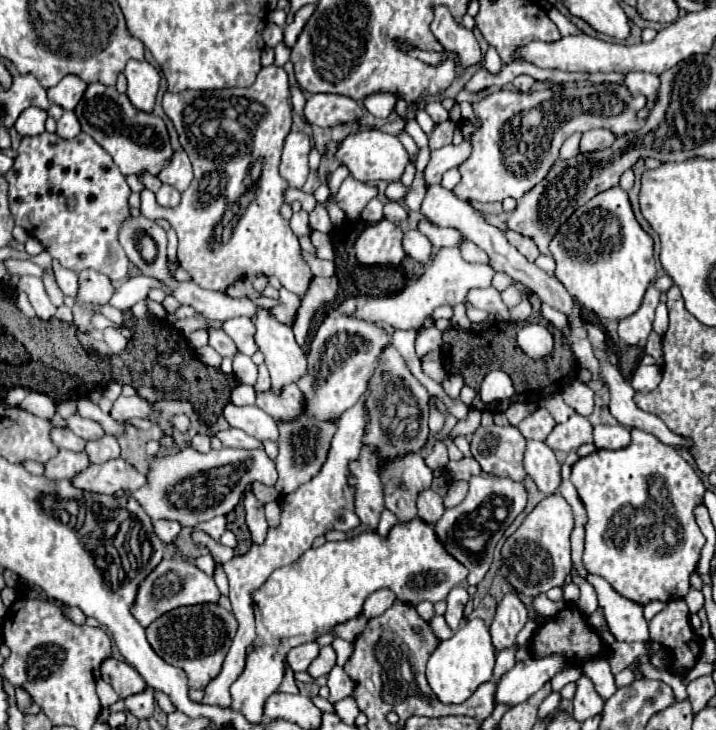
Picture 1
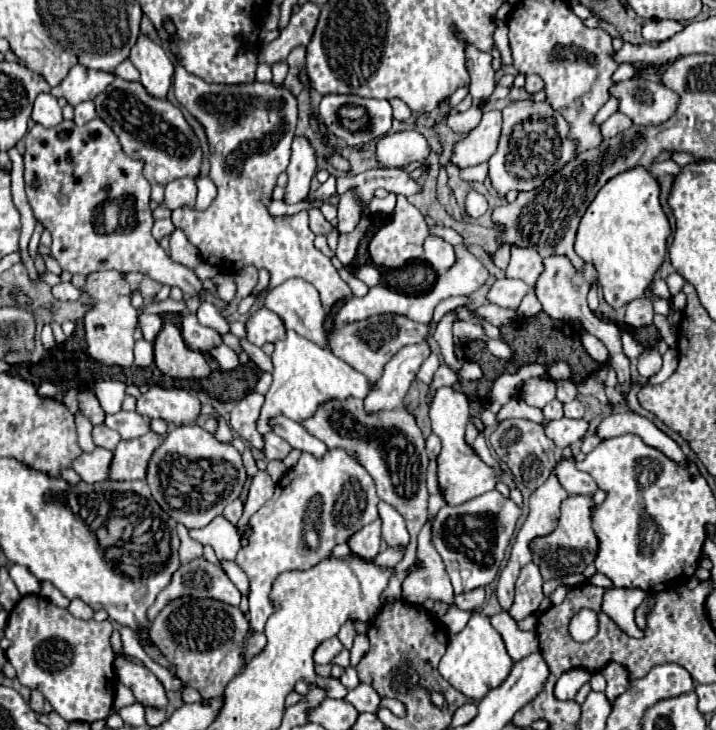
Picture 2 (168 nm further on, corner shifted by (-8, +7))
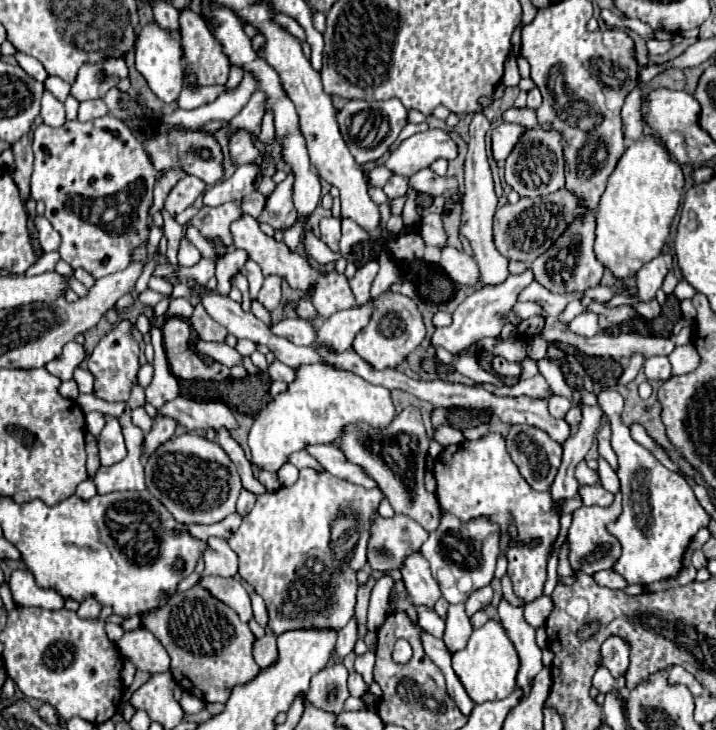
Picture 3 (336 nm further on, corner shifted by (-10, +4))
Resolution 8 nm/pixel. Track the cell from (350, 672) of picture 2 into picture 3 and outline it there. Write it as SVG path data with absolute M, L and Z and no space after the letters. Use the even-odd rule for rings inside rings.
M350 673L348 689L350 689L350 695L352 695L352 697L362 697L362 695L368 691L368 685L364 683L362 675L358 675L358 673Z

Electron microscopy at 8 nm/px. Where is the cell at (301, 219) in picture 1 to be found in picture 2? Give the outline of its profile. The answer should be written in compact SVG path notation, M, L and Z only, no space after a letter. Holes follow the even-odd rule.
M310 208L308 216L310 216L310 230L314 234L328 234L334 228L330 222L326 222L326 218L322 216L322 212L318 208Z

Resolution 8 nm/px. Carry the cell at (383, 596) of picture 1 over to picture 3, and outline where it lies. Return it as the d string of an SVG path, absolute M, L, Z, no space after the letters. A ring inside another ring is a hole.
M456 603L448 607L448 617L446 617L446 633L444 633L444 643L446 647L456 653L466 647L466 641L472 633L472 625L468 615L464 613L464 603Z

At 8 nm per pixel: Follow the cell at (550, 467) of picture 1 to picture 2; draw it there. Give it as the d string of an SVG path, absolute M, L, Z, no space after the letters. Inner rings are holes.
M560 458L552 472L556 474L556 478L564 486L564 490L568 490L568 494L590 496L598 490L596 482L586 472L578 472L576 462L570 458Z

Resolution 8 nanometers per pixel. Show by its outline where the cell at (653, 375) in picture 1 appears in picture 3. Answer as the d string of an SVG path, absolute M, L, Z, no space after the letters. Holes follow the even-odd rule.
M648 357L644 363L644 373L648 379L666 381L672 377L672 367L668 357Z

